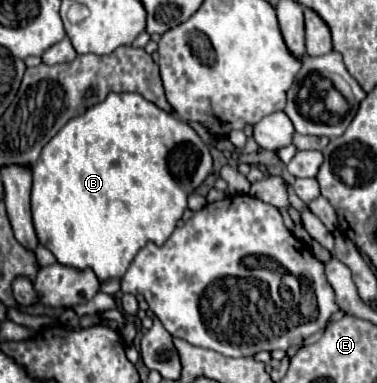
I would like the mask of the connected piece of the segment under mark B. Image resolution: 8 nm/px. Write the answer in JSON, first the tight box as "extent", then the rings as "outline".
{"extent":[31,93,213,283],"outline":[[[109,93],[107,99],[71,119],[43,147],[33,173],[31,211],[39,243],[47,247],[61,265],[85,271],[93,269],[101,283],[121,279],[139,249],[147,243],[163,245],[177,227],[187,197],[205,181],[213,169],[209,147],[177,117],[155,107],[139,93]]]}

